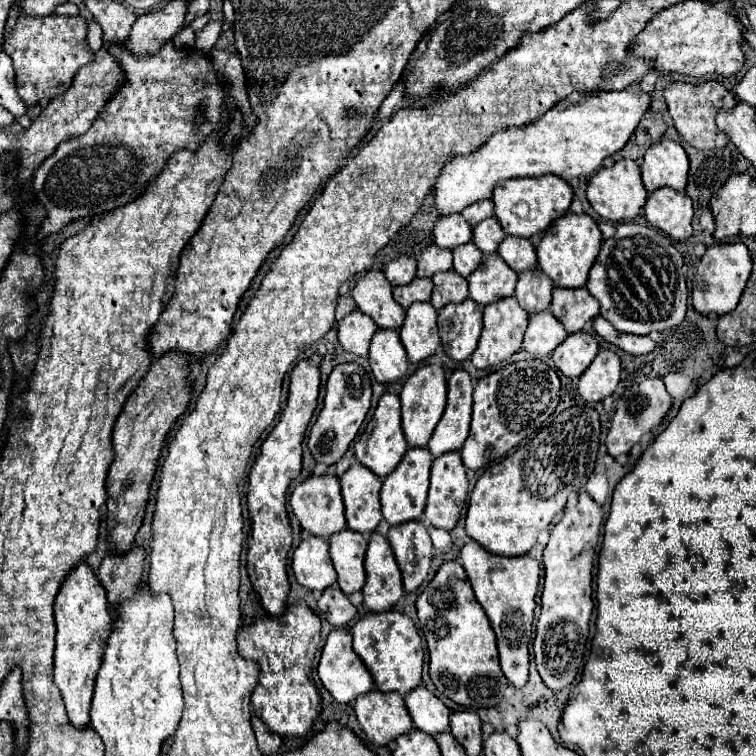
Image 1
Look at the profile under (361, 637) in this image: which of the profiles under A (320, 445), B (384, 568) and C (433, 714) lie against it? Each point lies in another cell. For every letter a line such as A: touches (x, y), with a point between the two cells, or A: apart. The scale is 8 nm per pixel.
A: apart
B: touches (382, 611)
C: touches (412, 689)

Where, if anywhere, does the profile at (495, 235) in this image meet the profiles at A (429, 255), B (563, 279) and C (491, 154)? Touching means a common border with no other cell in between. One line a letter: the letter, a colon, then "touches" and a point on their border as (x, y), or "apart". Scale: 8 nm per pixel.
A: apart
B: apart
C: apart

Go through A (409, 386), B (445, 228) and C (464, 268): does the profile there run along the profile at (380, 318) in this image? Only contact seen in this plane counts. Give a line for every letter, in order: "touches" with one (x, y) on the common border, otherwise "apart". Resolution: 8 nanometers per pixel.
A: apart
B: apart
C: apart

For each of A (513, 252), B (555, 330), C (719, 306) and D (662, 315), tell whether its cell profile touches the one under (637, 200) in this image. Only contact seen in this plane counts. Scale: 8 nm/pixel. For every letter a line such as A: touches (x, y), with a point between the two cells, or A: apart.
A: apart
B: apart
C: apart
D: touches (625, 220)

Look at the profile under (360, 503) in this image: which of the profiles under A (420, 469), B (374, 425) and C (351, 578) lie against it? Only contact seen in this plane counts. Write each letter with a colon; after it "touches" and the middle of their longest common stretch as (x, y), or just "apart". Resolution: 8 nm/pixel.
A: touches (379, 500)
B: touches (370, 469)
C: touches (356, 531)

